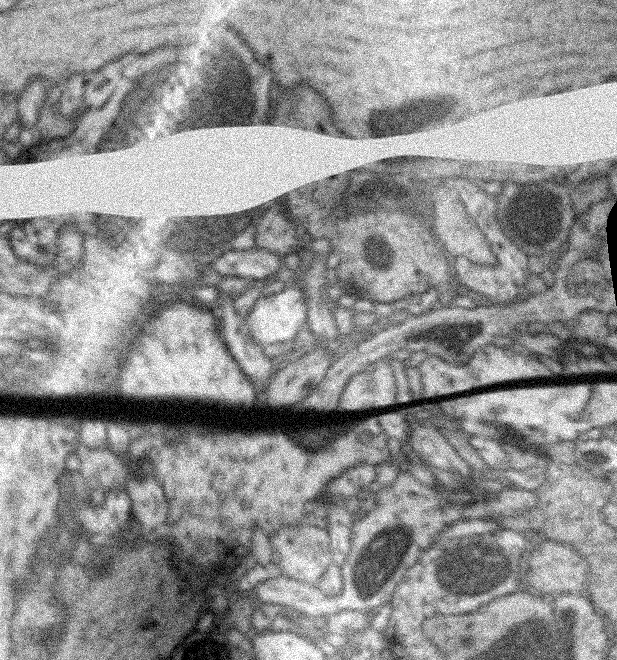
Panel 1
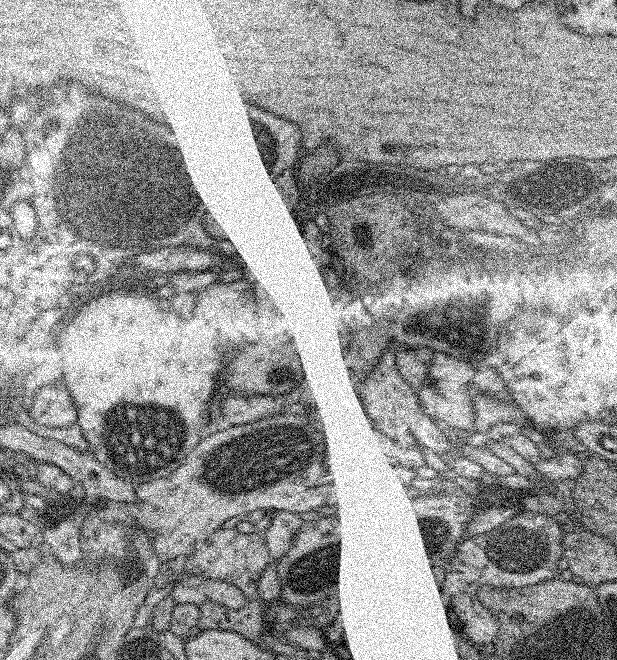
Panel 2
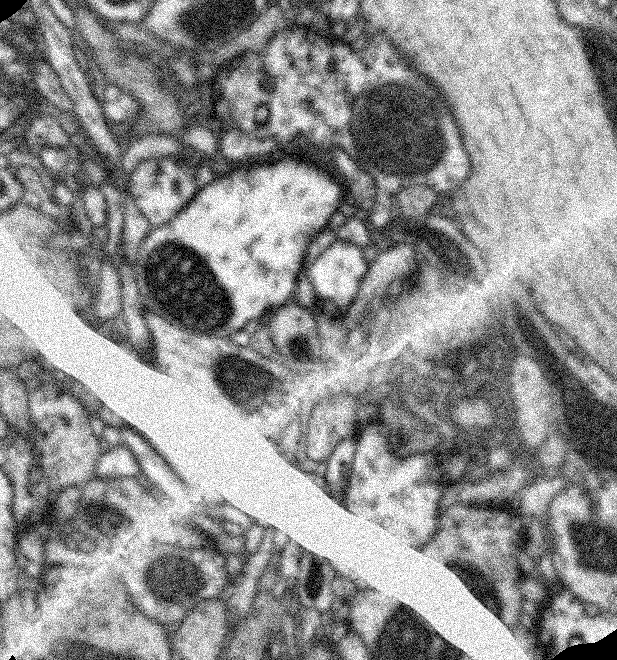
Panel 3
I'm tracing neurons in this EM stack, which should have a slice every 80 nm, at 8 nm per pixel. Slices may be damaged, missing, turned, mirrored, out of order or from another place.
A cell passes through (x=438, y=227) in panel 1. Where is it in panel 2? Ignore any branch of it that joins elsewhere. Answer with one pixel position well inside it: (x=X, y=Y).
(x=474, y=213)

